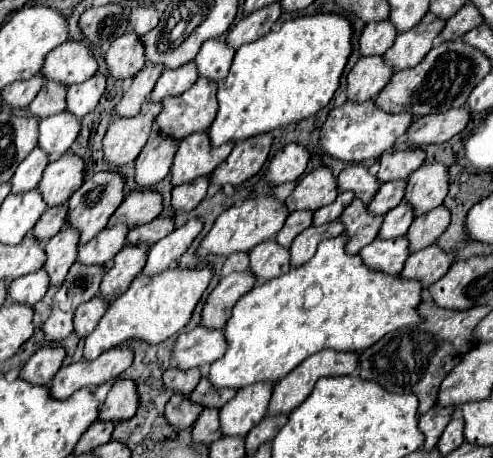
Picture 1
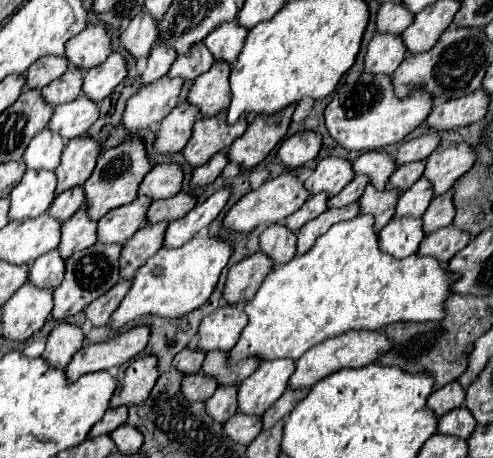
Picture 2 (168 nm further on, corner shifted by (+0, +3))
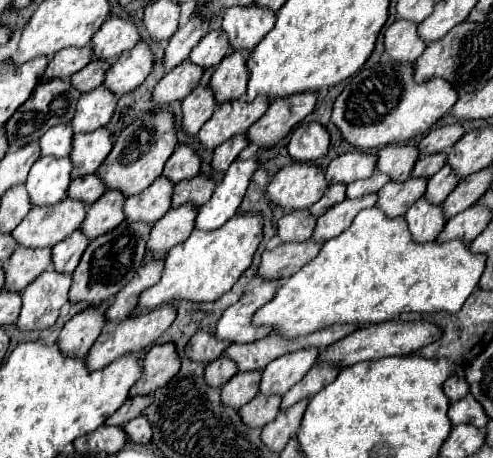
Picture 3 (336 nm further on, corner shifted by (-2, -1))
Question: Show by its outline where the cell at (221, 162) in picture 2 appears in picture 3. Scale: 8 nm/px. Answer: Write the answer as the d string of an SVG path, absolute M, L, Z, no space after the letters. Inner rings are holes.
M234 136L228 142L224 142L222 146L216 148L214 158L212 158L212 168L216 172L226 172L230 168L230 164L236 160L236 156L242 152L242 148L248 146L246 136Z

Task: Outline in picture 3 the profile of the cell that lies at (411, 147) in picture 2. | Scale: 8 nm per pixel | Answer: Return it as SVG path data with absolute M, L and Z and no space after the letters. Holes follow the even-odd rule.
M446 124L446 126L438 126L434 130L430 130L418 144L418 152L422 156L426 154L438 154L448 150L452 144L456 144L460 140L460 136L464 134L462 124Z

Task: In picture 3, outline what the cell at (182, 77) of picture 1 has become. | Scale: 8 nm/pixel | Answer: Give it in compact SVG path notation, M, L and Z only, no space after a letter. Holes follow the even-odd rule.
M212 30L208 34L202 36L200 44L192 48L188 60L204 70L208 68L216 68L222 58L228 54L228 40L226 40L226 34L222 30Z

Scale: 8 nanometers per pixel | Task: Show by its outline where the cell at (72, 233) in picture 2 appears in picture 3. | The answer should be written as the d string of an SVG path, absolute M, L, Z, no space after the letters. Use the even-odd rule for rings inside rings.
M118 190L104 192L102 198L98 198L94 204L90 204L86 208L86 218L80 224L82 234L88 240L96 240L98 236L112 232L122 222L124 200L126 198Z

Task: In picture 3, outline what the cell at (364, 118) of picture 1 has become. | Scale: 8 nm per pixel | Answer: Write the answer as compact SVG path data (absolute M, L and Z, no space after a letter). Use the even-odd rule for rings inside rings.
M382 60L372 68L362 68L344 86L332 108L332 122L342 132L342 138L354 148L382 148L422 136L446 114L456 102L456 90L442 78L432 78L416 84L412 64L396 64Z

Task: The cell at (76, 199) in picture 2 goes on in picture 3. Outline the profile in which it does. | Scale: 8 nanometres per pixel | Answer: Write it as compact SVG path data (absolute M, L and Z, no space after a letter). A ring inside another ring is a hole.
M90 174L90 176L84 176L84 178L78 178L78 180L72 180L70 182L70 188L68 188L68 198L72 200L82 200L86 206L94 204L102 194L106 192L104 184L100 182L100 178L96 174Z

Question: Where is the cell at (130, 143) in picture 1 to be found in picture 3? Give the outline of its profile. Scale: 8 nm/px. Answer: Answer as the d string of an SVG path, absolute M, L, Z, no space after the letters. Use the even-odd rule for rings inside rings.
M184 60L180 66L172 68L154 88L152 92L152 106L162 110L166 106L170 106L172 102L184 100L200 82L202 76L202 68L190 64L188 60Z

